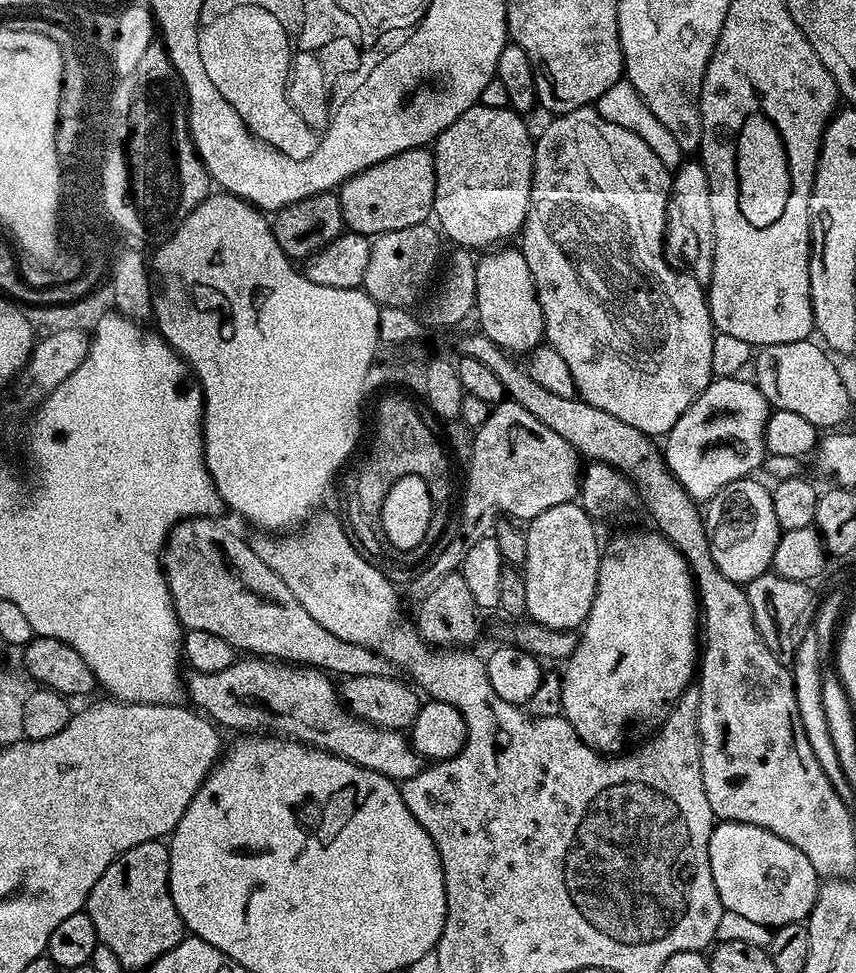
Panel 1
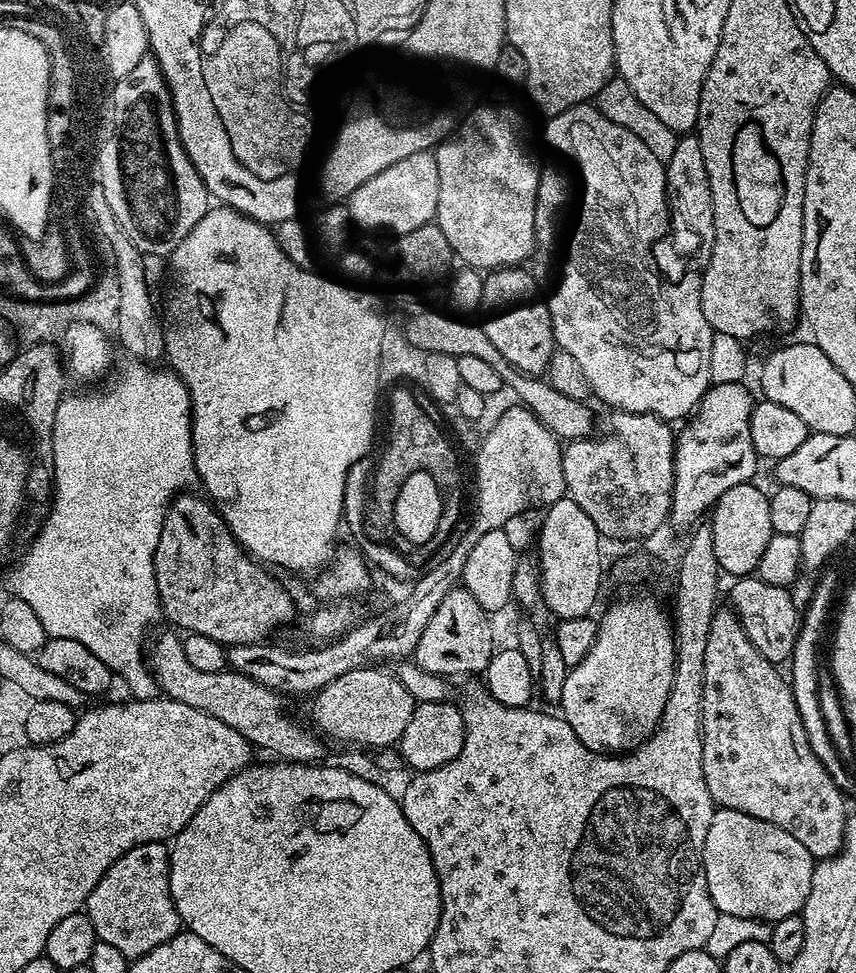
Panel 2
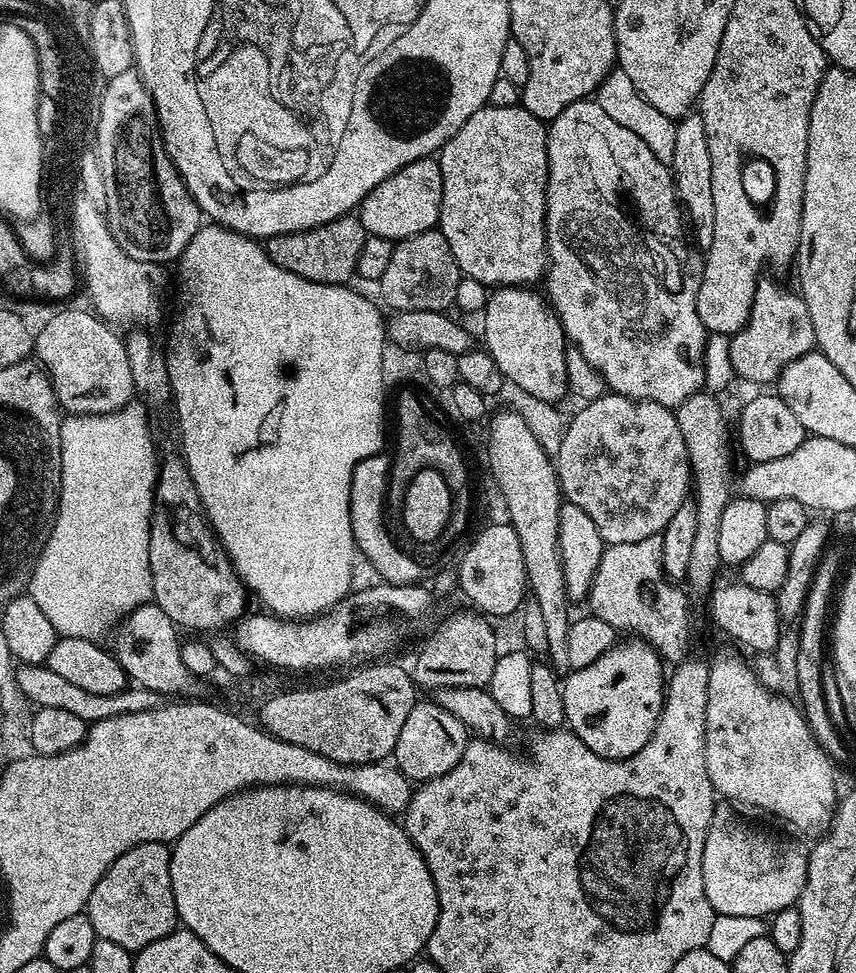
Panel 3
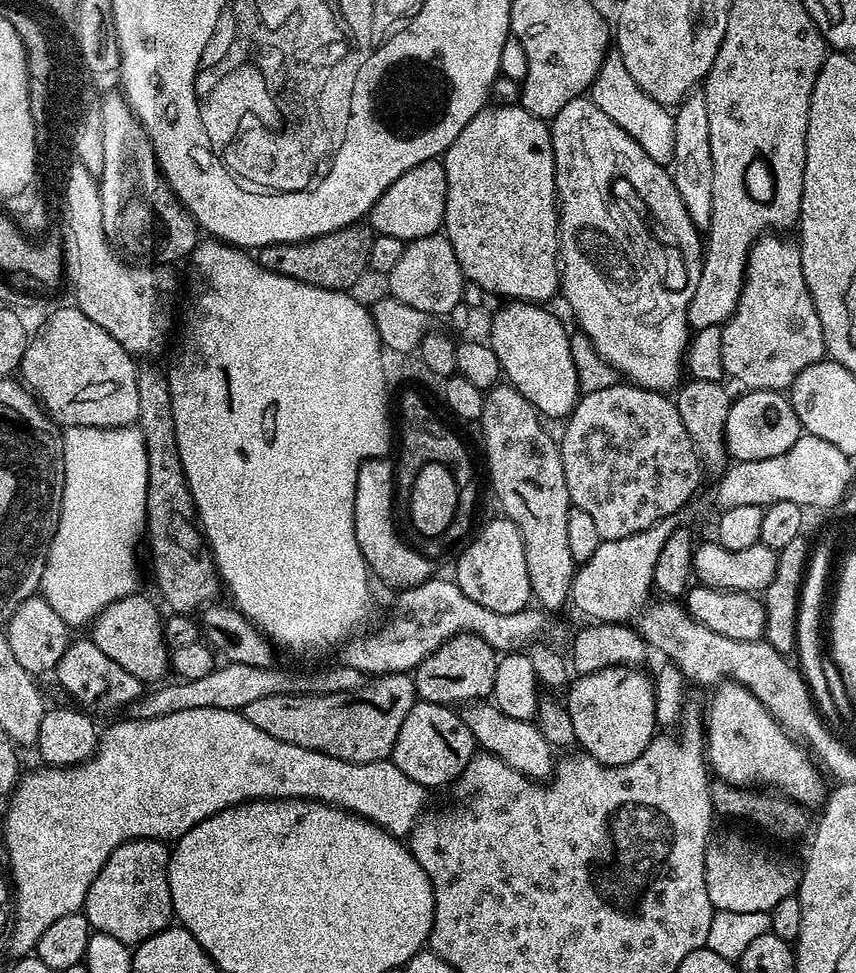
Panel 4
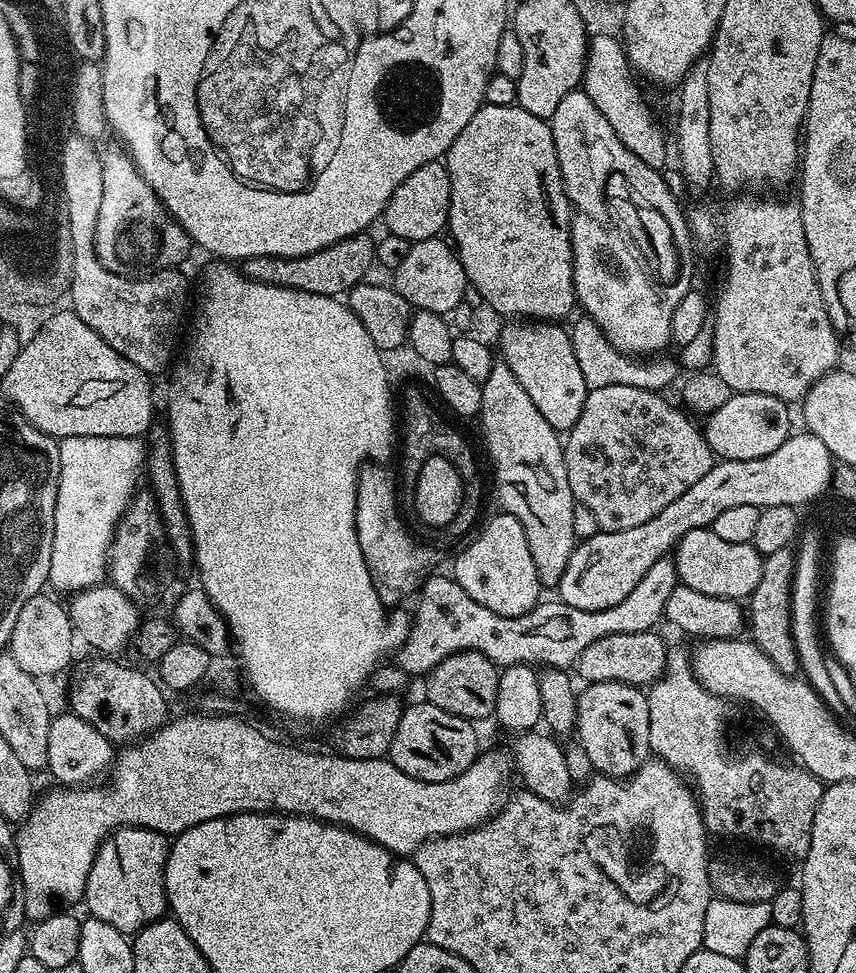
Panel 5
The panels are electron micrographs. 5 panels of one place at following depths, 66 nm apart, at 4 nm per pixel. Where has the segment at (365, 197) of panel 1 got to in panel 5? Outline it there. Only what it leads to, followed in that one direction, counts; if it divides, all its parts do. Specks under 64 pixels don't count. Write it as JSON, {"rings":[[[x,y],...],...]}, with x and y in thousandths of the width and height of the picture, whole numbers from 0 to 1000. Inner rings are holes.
{"rings":[[[514,164],[498,166],[498,171],[488,171],[449,213],[446,230],[452,237],[465,245],[475,247],[496,247],[504,243],[514,243],[523,232],[523,217],[526,216],[526,179],[522,168]]]}

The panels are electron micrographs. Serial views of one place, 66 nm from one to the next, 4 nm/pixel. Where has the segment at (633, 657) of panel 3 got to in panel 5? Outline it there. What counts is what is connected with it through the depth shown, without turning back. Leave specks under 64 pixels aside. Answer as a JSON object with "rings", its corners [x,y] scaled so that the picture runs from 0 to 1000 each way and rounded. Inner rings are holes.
{"rings":[[[699,701],[697,703],[687,703],[683,708],[682,712],[679,710],[673,716],[674,732],[671,752],[681,770],[685,771],[689,783],[693,784],[695,792],[702,798],[717,798],[721,800],[742,798],[744,791],[759,779],[759,726],[757,725],[754,708],[741,703],[723,703],[722,701]]]}

